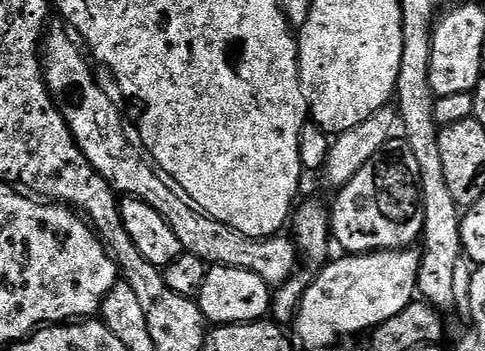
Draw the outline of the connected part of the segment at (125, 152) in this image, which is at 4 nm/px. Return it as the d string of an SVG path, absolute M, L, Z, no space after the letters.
M60 29L53 33L51 30L47 34L46 56L42 61L44 82L68 120L68 126L82 155L90 159L90 165L98 171L98 175L102 175L102 179L106 179L106 183L110 183L110 187L118 195L136 197L154 207L154 211L158 211L158 215L162 215L162 219L170 223L174 235L178 235L183 252L198 255L198 259L202 259L209 267L238 267L242 271L254 271L254 275L258 275L270 287L283 285L298 268L295 240L288 235L247 237L242 235L242 231L234 231L234 227L226 227L226 223L218 223L218 219L206 215L183 193L173 188L147 156L136 157L128 142L128 133L124 130L119 107L104 94L103 87L96 82L96 77L92 74L93 62L85 56L81 46L69 37Z

